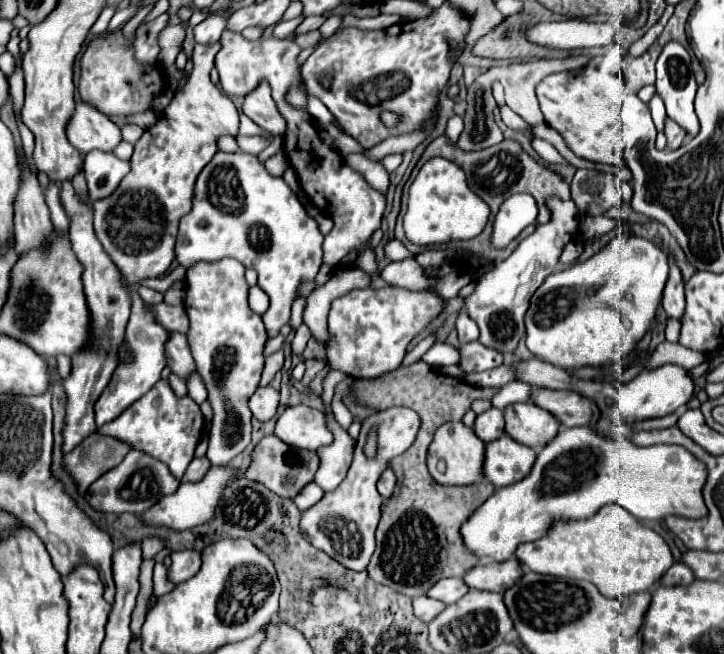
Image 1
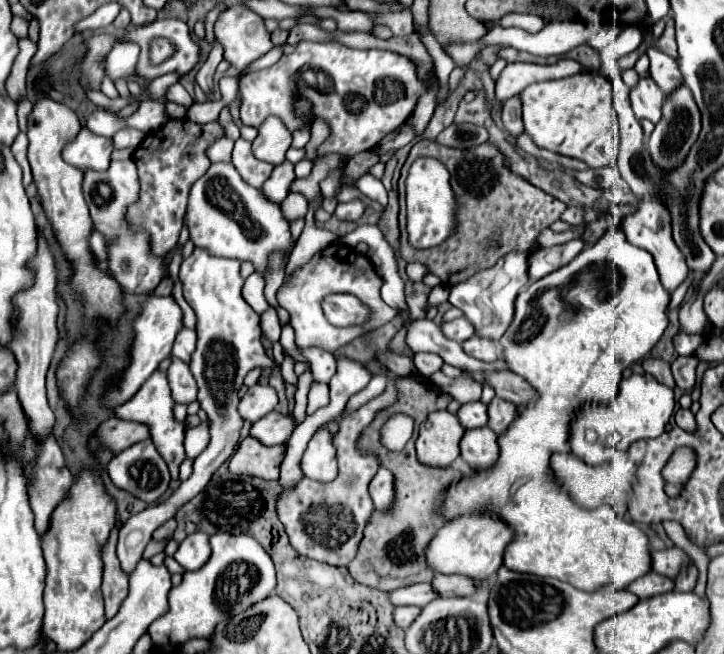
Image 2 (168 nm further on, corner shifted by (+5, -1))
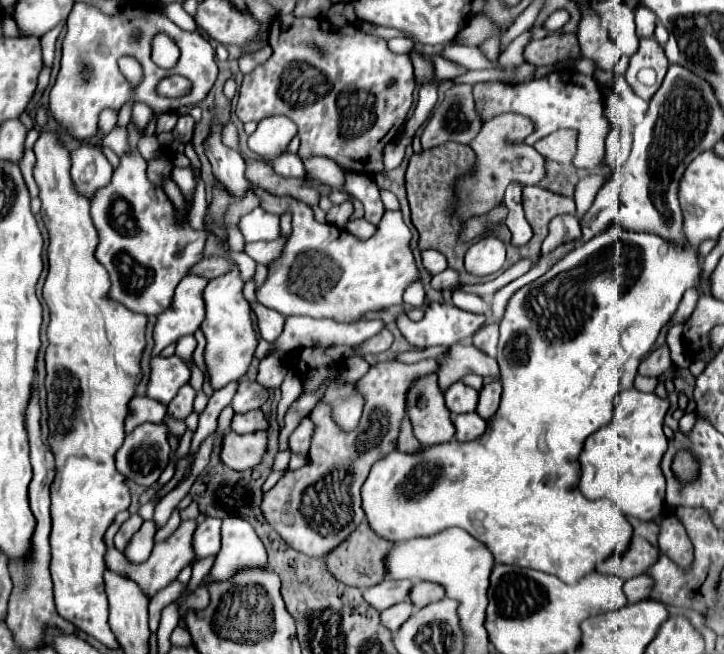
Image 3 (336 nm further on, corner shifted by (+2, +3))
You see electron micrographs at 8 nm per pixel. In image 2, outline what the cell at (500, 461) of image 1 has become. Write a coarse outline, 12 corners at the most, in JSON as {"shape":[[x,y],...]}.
{"shape":[[488,426],[466,430],[460,450],[470,470],[488,470],[500,456]]}

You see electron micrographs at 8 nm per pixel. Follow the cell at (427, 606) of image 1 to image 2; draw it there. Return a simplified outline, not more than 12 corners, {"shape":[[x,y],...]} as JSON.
{"shape":[[418,606],[396,608],[394,620],[408,628],[420,616]]}

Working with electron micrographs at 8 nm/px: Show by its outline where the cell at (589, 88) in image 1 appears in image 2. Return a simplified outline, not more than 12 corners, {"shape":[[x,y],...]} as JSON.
{"shape":[[582,72],[528,86],[524,130],[546,150],[610,166],[612,84]]}

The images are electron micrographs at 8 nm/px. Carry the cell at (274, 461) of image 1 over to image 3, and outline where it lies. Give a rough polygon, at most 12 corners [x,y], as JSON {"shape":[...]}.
{"shape":[[227,432],[221,462],[245,470],[261,462],[267,432]]}

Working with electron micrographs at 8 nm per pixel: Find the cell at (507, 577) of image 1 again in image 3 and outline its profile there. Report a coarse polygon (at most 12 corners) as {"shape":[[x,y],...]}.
{"shape":[[417,582],[409,590],[415,608],[441,600],[441,586]]}

